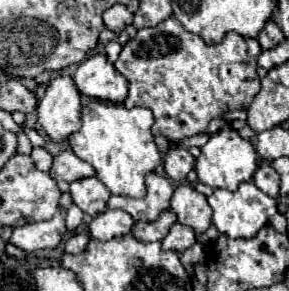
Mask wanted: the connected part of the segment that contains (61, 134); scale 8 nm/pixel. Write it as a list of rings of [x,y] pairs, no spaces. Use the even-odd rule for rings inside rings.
[[[59,76],[49,82],[43,98],[37,104],[39,124],[55,142],[67,140],[77,128],[81,128],[81,94],[71,76]]]

